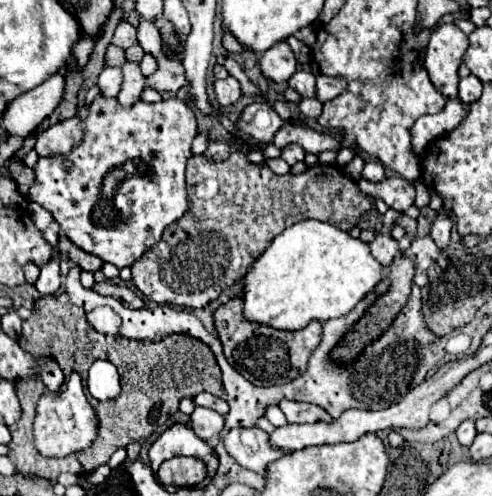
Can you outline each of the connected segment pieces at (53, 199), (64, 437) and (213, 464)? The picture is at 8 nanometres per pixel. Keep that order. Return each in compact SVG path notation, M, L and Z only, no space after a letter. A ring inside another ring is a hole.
M98 96L90 104L84 132L84 144L80 144L80 148L72 150L68 156L38 160L34 166L36 180L28 190L28 198L46 208L60 224L62 234L84 252L114 264L118 270L124 266L134 266L140 256L162 240L164 228L184 216L188 210L184 168L186 160L192 156L192 140L198 134L196 114L188 102L176 96L154 104L136 102L130 108L124 108L116 98ZM110 170L118 180L112 186L112 198L102 198L104 178Z
M78 372L70 374L70 380L64 386L64 390L40 396L32 430L34 430L34 446L46 458L64 458L76 452L84 452L86 448L92 446L98 434L98 418L84 394L84 384Z
M172 424L166 428L158 440L150 448L150 466L156 474L160 464L172 456L196 456L206 462L208 476L214 478L218 470L218 456L216 452L200 438L196 432L184 424Z

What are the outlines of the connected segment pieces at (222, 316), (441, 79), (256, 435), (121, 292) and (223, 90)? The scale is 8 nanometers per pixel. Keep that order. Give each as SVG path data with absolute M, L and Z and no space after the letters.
M234 296L214 312L214 326L218 332L218 338L224 348L226 360L252 384L268 388L268 386L280 386L296 380L300 374L304 374L308 366L310 354L318 348L322 342L322 324L318 320L312 320L302 330L276 330L272 326L264 326L258 322L250 322L244 318L242 312L244 300L242 296Z
M442 24L430 36L424 66L436 90L446 98L458 96L458 66L468 50L468 36L454 24Z
M258 426L230 430L224 438L224 446L240 466L258 472L260 476L266 476L268 464L276 462L286 454L284 450L274 448L268 434Z
M98 282L98 284L94 284L94 290L96 290L98 294L106 294L106 296L112 296L112 298L116 298L116 300L128 300L130 294L132 294L126 286L122 286L122 284L112 284L112 282Z
M228 76L226 80L214 80L214 94L220 106L230 106L242 96L242 90L238 80Z

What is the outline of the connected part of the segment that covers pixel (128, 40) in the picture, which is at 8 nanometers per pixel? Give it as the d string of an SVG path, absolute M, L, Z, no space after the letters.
M120 22L116 32L114 32L114 38L112 38L112 44L126 50L130 46L136 44L136 28L130 24L130 22Z

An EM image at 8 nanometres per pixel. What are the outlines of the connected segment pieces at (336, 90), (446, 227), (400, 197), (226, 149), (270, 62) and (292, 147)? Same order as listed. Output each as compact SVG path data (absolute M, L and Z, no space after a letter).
M324 74L316 76L316 98L320 102L328 102L328 100L336 98L342 90L344 90L344 80L330 78L330 76L324 76Z
M434 222L430 228L430 236L434 238L434 242L440 248L446 248L450 242L450 230L452 230L452 226L448 222Z
M394 176L394 178L386 178L382 182L368 183L367 188L362 188L364 181L358 182L358 188L364 194L372 196L372 198L382 198L390 208L398 210L398 212L406 212L412 204L414 204L414 186L400 178L400 176Z
M214 140L214 142L210 142L210 146L208 146L208 150L204 152L206 156L212 156L212 160L226 160L228 156L230 156L230 144L228 142L224 142L224 140Z
M278 42L260 58L262 74L274 82L286 82L296 72L296 58L288 42Z
M288 144L286 148L282 148L282 158L292 166L292 164L296 164L296 162L300 162L300 160L304 160L304 148L300 148L298 144Z

